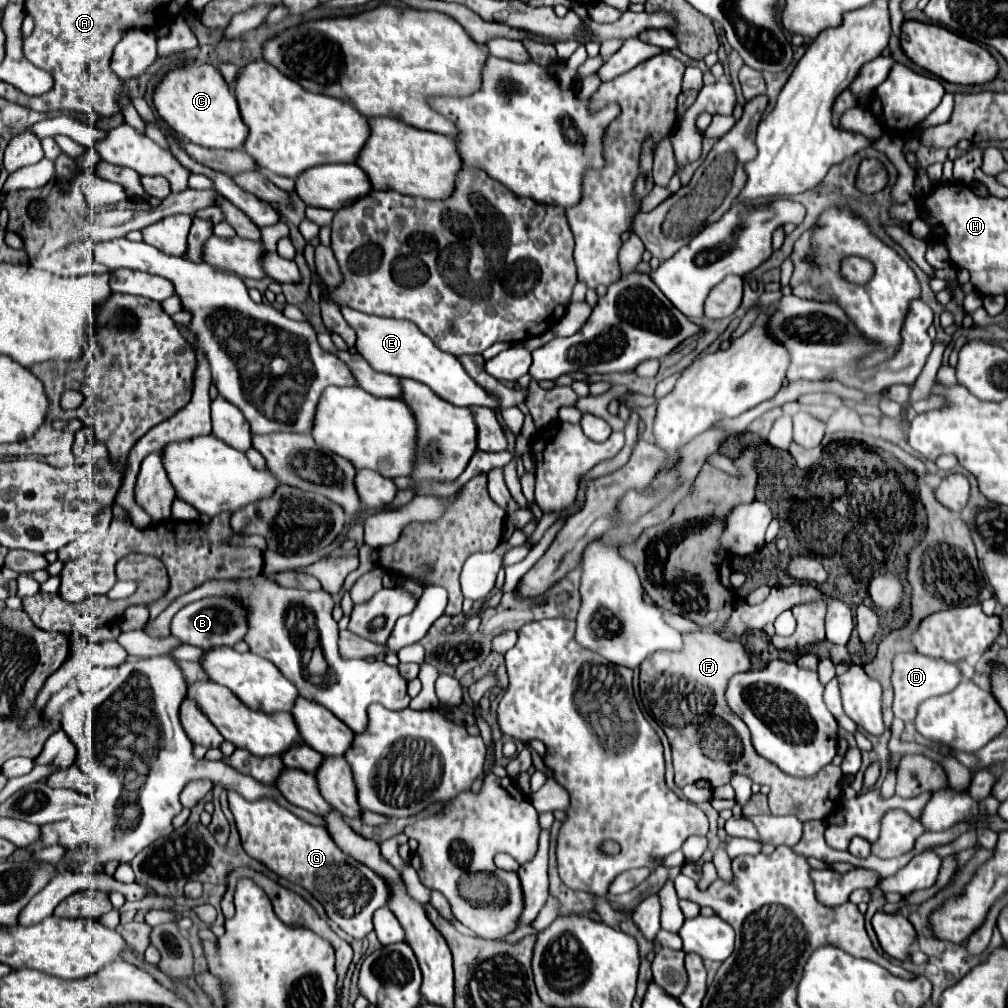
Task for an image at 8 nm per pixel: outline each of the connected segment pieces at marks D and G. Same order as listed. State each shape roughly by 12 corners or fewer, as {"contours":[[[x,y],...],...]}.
{"contours":[[[898,653],[892,711],[906,723],[920,701],[950,693],[962,679],[944,659]],[[270,799],[228,801],[252,859],[312,893],[350,937],[382,877]]]}

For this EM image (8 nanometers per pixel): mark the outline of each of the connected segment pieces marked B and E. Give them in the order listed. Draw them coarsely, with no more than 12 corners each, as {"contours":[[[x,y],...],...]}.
{"contours":[[[230,597],[182,607],[170,633],[210,649],[242,641],[246,611]],[[348,307],[356,351],[458,407],[496,401],[412,321]]]}

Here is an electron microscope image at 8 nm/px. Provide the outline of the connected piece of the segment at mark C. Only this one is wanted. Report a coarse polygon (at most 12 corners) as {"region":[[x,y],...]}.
{"region":[[208,63],[168,71],[154,109],[180,137],[240,149],[238,101]]}

